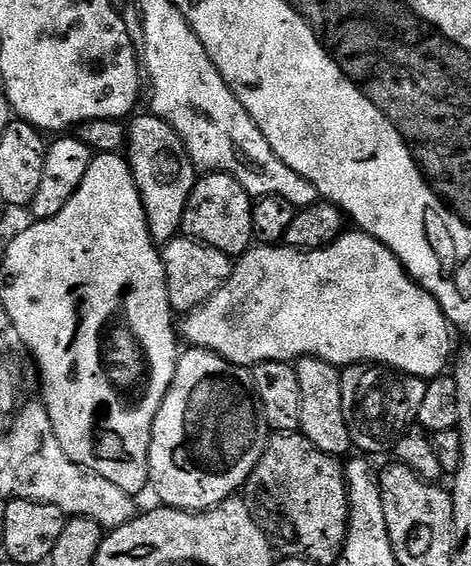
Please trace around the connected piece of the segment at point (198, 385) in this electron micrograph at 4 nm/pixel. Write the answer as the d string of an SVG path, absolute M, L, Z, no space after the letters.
M188 348L185 351L177 357L170 392L166 392L166 400L162 400L158 416L154 416L148 453L148 484L151 493L156 493L167 509L199 512L221 506L239 491L236 490L239 486L241 489L247 483L268 446L270 427L256 401L249 367L234 364L213 350Z

